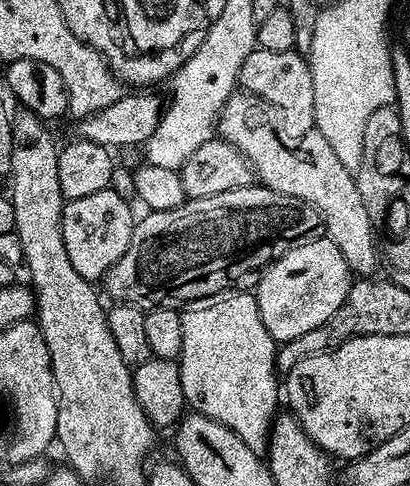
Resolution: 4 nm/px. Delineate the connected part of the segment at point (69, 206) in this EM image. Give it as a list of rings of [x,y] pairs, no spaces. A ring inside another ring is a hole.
[[[110,187],[99,190],[95,194],[87,194],[87,198],[75,198],[74,200],[65,200],[61,210],[61,233],[63,234],[63,246],[67,246],[67,258],[71,258],[71,266],[81,277],[90,282],[97,282],[104,277],[119,258],[127,250],[127,246],[133,237],[133,226],[135,215],[131,209],[130,201],[124,200],[115,190]]]

